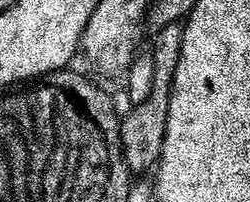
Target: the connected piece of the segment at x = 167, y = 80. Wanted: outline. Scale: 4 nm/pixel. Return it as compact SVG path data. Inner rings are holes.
M172 22L163 29L156 31L152 36L153 67L155 68L155 80L151 80L151 96L147 100L136 103L129 115L122 117L119 122L121 132L121 152L130 171L152 171L160 163L161 149L165 140L167 128L167 112L169 111L169 93L173 91L173 77L179 60L179 48L183 44L183 32L181 22Z

